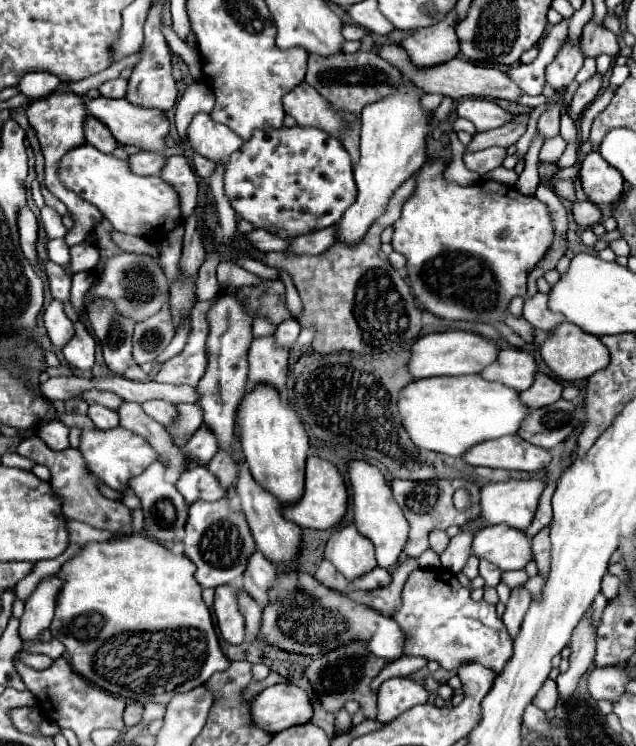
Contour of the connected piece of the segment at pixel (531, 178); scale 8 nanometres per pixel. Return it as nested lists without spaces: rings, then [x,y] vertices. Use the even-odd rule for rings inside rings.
[[[536,132],[536,136],[532,138],[532,144],[530,144],[530,148],[528,148],[528,152],[524,156],[524,169],[520,174],[518,184],[516,184],[516,188],[522,194],[534,194],[536,186],[540,184],[538,157],[542,144],[544,144],[544,138],[540,138],[540,132]]]

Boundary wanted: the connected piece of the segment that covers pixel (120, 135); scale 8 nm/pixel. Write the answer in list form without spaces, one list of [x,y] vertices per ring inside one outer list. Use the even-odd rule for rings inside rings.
[[[84,98],[86,110],[90,116],[94,116],[96,120],[100,120],[104,126],[108,126],[108,130],[112,132],[112,136],[122,144],[134,144],[140,146],[144,150],[152,150],[152,152],[160,152],[164,146],[164,136],[170,132],[170,122],[166,120],[164,112],[156,110],[156,108],[144,108],[144,106],[132,106],[126,98],[120,100],[112,100],[112,98]]]

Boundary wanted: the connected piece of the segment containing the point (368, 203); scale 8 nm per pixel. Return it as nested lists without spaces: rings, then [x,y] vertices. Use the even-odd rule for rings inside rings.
[[[404,80],[404,86],[400,86],[396,94],[390,94],[388,98],[382,98],[382,102],[374,102],[362,110],[360,160],[354,166],[358,198],[338,222],[340,242],[358,242],[372,222],[384,212],[392,192],[428,160],[426,136],[430,128],[430,110],[422,106],[422,96],[424,92],[418,86],[412,86],[412,82]]]

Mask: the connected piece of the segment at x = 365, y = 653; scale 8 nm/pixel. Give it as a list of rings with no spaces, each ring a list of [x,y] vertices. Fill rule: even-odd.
[[[356,640],[356,642],[348,642],[336,650],[322,654],[320,658],[314,658],[312,664],[306,668],[306,678],[312,684],[312,690],[316,692],[318,700],[326,712],[338,714],[348,700],[356,700],[364,712],[364,718],[376,718],[378,700],[376,700],[376,692],[372,690],[370,684],[382,672],[384,666],[386,666],[384,658],[374,656],[368,650],[366,642]]]

